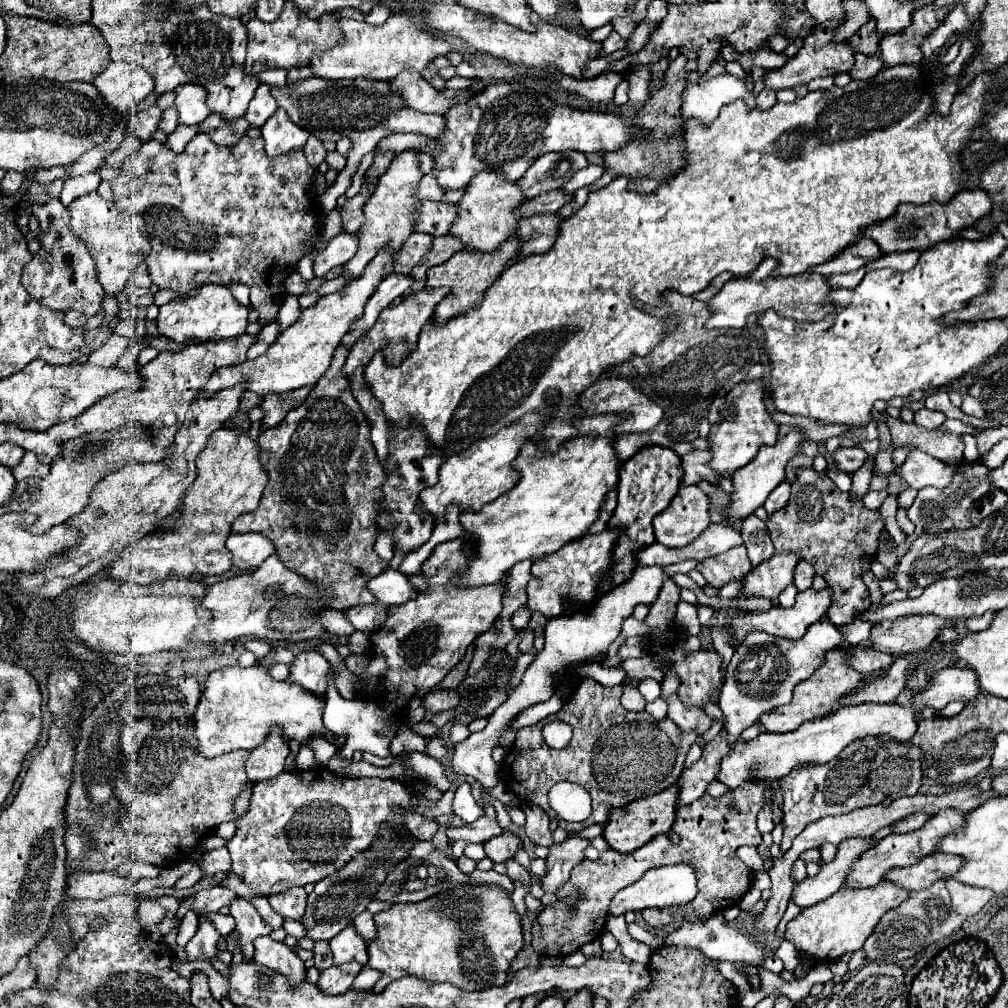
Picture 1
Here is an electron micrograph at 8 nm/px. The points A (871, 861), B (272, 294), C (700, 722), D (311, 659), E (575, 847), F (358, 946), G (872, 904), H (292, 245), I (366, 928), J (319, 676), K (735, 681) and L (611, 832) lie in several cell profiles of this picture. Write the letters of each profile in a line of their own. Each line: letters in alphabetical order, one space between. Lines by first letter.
A
B H
C
D J
E
F
G
I
K
L

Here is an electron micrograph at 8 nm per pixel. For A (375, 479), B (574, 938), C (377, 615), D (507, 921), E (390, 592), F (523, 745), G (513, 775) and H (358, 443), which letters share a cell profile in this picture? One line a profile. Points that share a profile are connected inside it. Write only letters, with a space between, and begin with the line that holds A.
A H
B
C
D
E
F G

